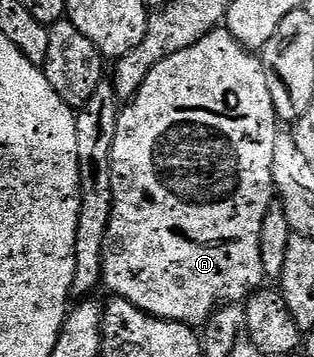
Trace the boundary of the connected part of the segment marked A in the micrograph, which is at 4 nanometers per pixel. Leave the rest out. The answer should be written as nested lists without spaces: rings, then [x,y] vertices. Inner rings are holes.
[[[217,27],[211,33],[205,33],[198,43],[186,47],[186,51],[178,51],[178,55],[170,55],[170,59],[162,59],[162,63],[158,63],[158,67],[154,67],[154,71],[146,75],[146,83],[142,83],[136,96],[121,108],[118,127],[114,131],[114,207],[102,251],[103,288],[108,288],[112,297],[121,297],[134,303],[134,307],[146,311],[151,317],[177,321],[193,327],[203,326],[217,308],[225,303],[247,301],[266,281],[262,267],[260,236],[262,219],[266,219],[266,211],[274,203],[272,168],[277,132],[278,118],[274,103],[270,99],[270,87],[266,87],[264,65],[255,52],[243,49],[234,39],[234,35],[228,33],[227,28]]]

